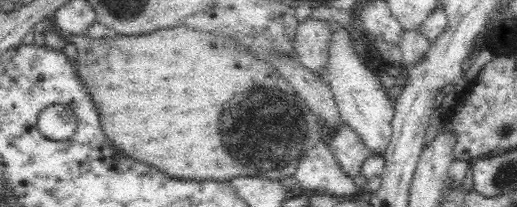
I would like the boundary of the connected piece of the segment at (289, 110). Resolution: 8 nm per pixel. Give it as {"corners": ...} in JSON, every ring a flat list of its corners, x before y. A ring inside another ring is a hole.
{"corners":[[180,23,178,27,172,29,159,29,152,33,144,35,118,35,113,34,98,39,86,35,67,34,61,31,67,43,74,43,78,50,77,70,82,78,90,100,97,108,98,118,103,132,114,142,117,148,126,153,128,157,140,159,142,163,154,165,156,169,164,171,167,176,178,179,189,180,214,180,226,181,235,177,264,177,279,181,283,177,290,177,295,173,298,163,302,156,323,138,321,130,324,129,319,118,312,113,306,103,302,101,300,95,294,91,294,88,280,75,280,72,274,68,270,61,264,61,259,57,254,57,243,45,240,45,235,39,228,36,212,35,206,31,194,29]]}

